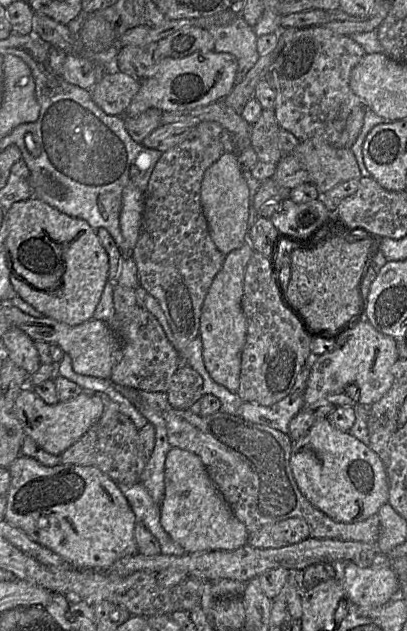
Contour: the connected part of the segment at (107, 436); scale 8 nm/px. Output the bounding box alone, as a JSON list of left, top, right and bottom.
[60,391,148,485]

